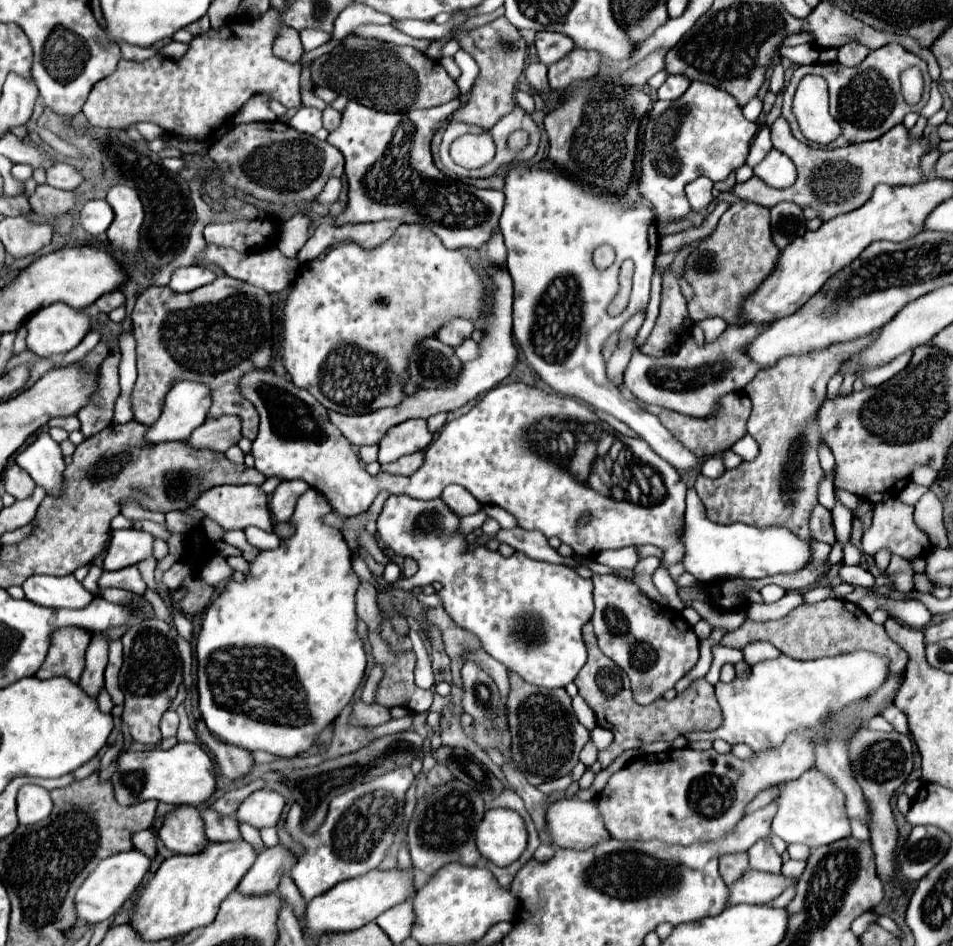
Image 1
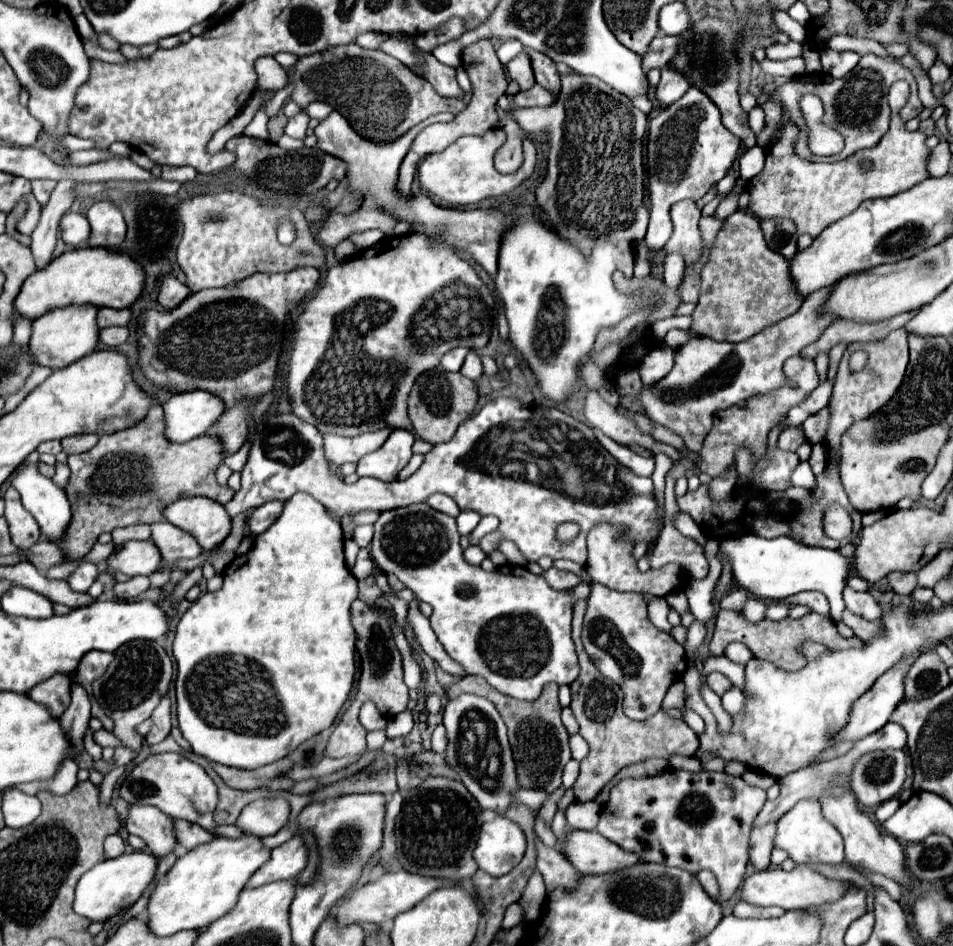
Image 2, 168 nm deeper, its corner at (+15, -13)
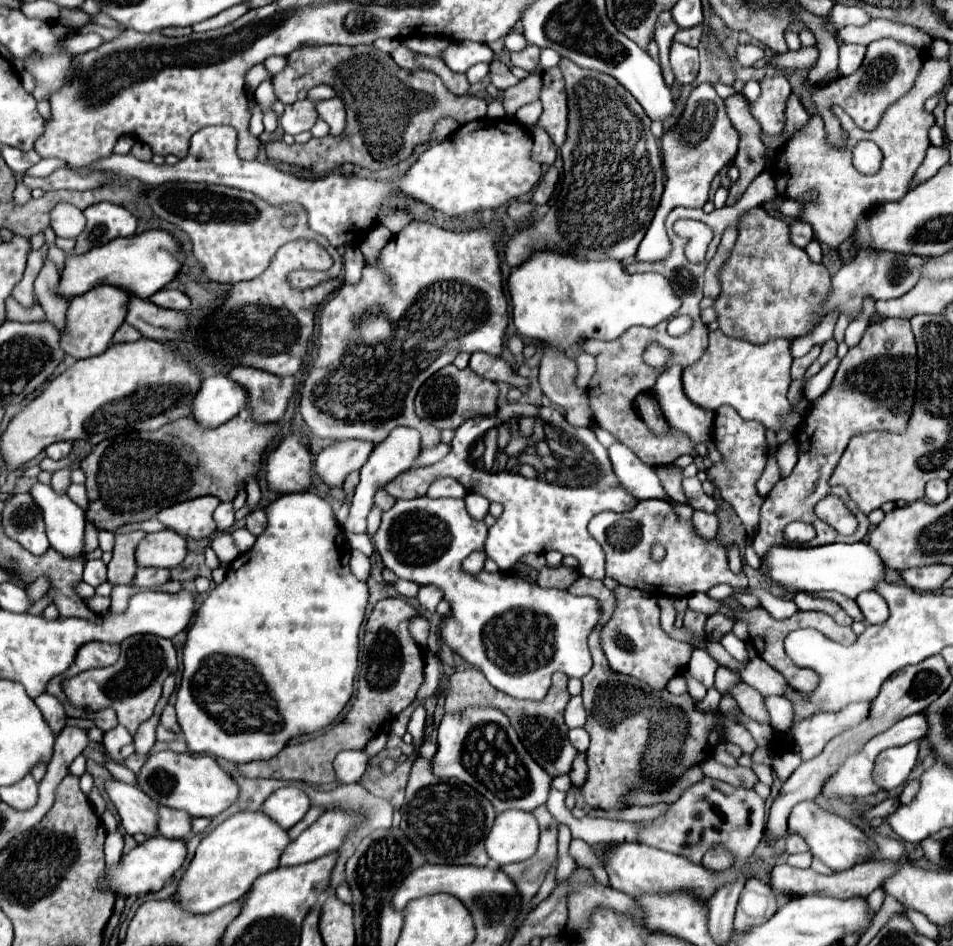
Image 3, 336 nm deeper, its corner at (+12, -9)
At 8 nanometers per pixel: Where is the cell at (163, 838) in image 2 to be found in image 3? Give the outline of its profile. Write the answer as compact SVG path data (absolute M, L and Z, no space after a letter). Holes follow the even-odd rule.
M111 778L105 782L105 792L109 794L109 800L115 804L127 834L131 836L137 832L143 832L145 836L157 834L157 826L155 826L157 804L147 794L143 794L141 788Z

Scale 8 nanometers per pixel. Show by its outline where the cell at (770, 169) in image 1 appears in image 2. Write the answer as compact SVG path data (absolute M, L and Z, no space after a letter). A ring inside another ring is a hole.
M754 146L748 148L742 156L740 156L740 178L744 180L752 180L754 176L758 176L764 168L764 148L762 146Z

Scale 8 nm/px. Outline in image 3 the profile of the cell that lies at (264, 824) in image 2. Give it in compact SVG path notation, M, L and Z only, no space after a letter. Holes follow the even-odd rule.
M297 786L279 788L263 804L263 812L267 812L267 816L271 816L271 820L281 824L285 830L293 828L307 814L309 808L309 796Z

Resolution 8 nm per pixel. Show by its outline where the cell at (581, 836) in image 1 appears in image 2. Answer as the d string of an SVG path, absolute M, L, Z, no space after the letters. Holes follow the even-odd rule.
M568 830L564 840L558 840L558 846L582 874L606 874L640 862L636 854L618 848L596 830Z

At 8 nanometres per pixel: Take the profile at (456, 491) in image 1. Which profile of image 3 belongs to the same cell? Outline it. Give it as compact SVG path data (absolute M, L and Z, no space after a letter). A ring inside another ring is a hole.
M449 476L433 480L427 492L427 496L431 498L465 498L465 494L467 490L455 478L449 478Z

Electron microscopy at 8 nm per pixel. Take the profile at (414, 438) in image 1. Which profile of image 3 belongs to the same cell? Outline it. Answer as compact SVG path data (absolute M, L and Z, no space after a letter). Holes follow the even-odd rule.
M395 428L381 444L377 444L367 460L367 464L361 468L361 482L357 484L351 501L351 510L349 510L349 518L343 524L343 528L347 528L349 532L365 532L367 528L367 516L373 504L373 496L375 492L385 486L387 482L391 482L395 476L399 476L401 472L409 470L415 466L415 458L421 452L421 442L419 442L419 432L413 428Z

